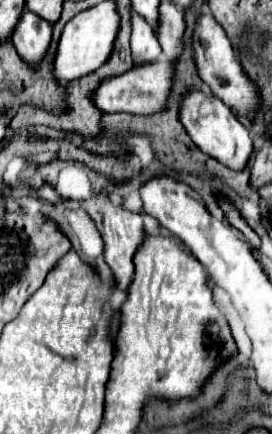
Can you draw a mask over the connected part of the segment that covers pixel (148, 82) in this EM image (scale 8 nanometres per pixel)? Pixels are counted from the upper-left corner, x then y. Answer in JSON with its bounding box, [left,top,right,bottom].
[94,60,174,116]

